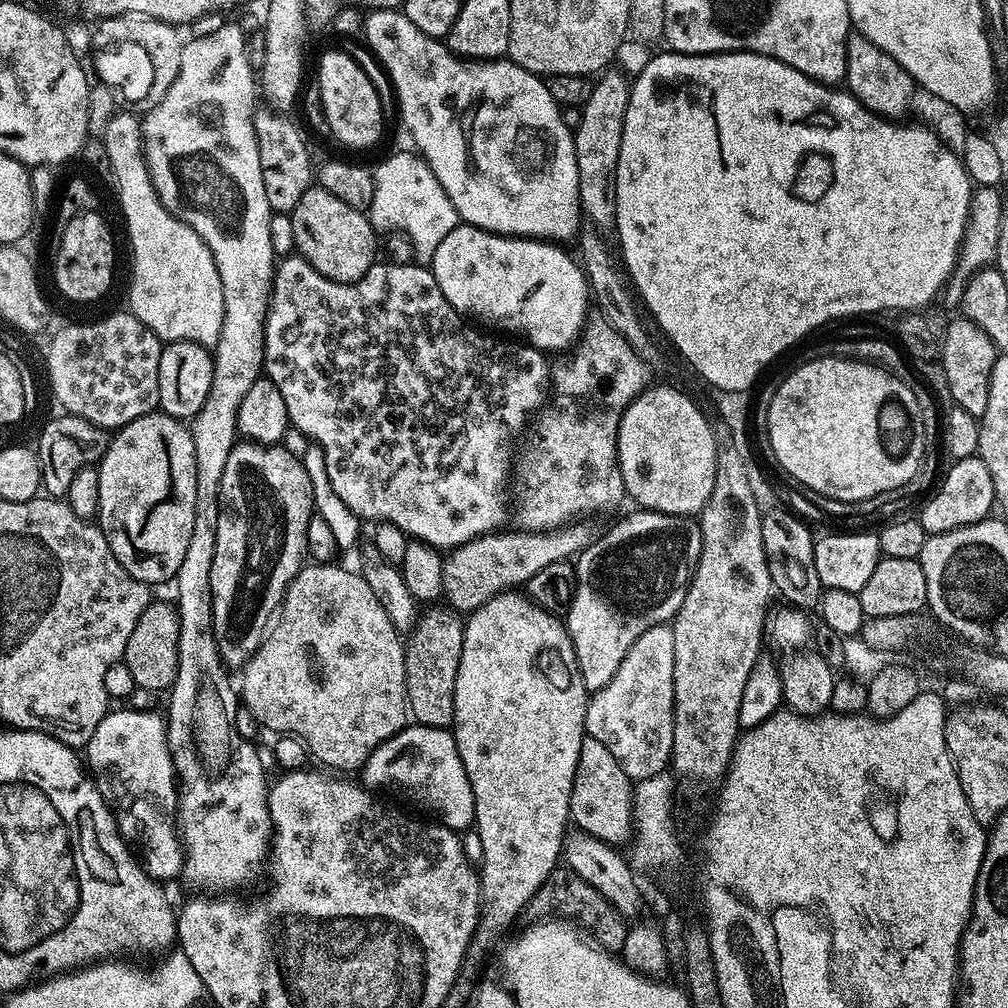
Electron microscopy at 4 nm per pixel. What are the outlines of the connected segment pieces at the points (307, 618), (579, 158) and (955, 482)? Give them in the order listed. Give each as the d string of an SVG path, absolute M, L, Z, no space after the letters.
M312 562L301 567L300 573L292 579L278 619L260 643L260 649L242 669L242 704L267 731L269 728L272 734L297 736L301 745L324 763L321 765L340 774L352 774L348 772L363 769L370 754L374 754L382 742L397 736L406 727L410 713L401 633L396 631L390 618L386 618L382 602L374 598L374 590L370 590L363 575L338 565Z
M605 71L593 83L590 98L580 109L581 122L574 129L580 205L585 217L602 230L609 229L616 222L618 150L622 146L622 130L632 94L629 77L623 71L612 71Z
M979 455L970 458L962 458L961 460L949 463L948 473L944 476L944 481L936 488L936 493L921 506L918 511L918 519L920 525L926 529L929 536L937 536L943 532L950 530L958 530L962 526L970 526L976 524L980 520L989 519L990 513L993 511L996 503L996 495L994 494L994 478L990 478L990 470L986 470L986 462L982 462Z

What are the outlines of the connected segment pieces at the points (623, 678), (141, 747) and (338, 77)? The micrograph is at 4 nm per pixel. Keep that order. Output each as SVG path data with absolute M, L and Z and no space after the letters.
M659 624L646 634L642 634L630 646L626 658L622 658L622 666L610 678L605 688L591 693L586 710L584 727L587 735L598 738L614 758L626 770L626 774L634 782L654 778L661 775L669 767L672 758L672 727L674 718L674 634L668 624Z
M156 710L123 711L109 711L98 722L98 730L86 746L86 764L100 797L112 810L117 830L134 849L145 874L165 882L183 873L186 859L178 827L178 781L168 749L168 726Z
M344 50L322 53L314 80L320 84L321 104L334 140L348 148L368 148L379 142L386 127L379 92L352 56Z

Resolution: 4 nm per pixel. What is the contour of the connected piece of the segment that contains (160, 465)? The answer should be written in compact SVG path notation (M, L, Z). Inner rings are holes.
M157 410L146 414L142 418L134 418L126 426L115 429L114 435L109 439L108 447L105 448L103 456L98 461L100 481L98 482L98 498L100 499L98 511L98 527L103 532L114 558L134 578L138 578L144 584L157 586L175 581L178 570L182 566L182 558L186 558L186 549L190 546L190 534L194 534L194 510L196 509L196 459L194 458L194 442L192 433L181 421L173 416L165 416Z

